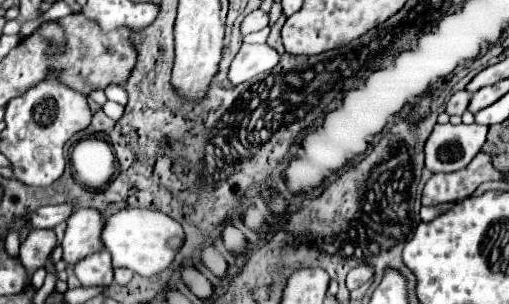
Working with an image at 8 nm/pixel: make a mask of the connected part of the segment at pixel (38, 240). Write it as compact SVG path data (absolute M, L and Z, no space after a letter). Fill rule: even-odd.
M40 229L40 231L32 231L28 239L20 245L20 261L28 273L28 279L32 279L36 269L46 265L56 243L58 243L56 233L52 229Z

